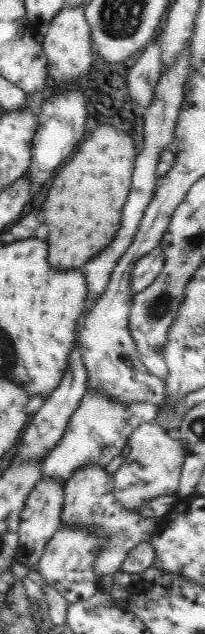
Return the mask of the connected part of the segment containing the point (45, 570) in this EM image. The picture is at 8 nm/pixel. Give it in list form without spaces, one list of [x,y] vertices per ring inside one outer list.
[[[61,523],[38,560],[38,573],[44,577],[46,583],[58,589],[70,603],[88,600],[101,590],[100,580],[103,574],[94,571],[94,560],[102,550],[102,546],[108,542],[108,538],[110,535],[100,525],[88,527],[88,525],[76,525],[76,523],[74,525]]]

